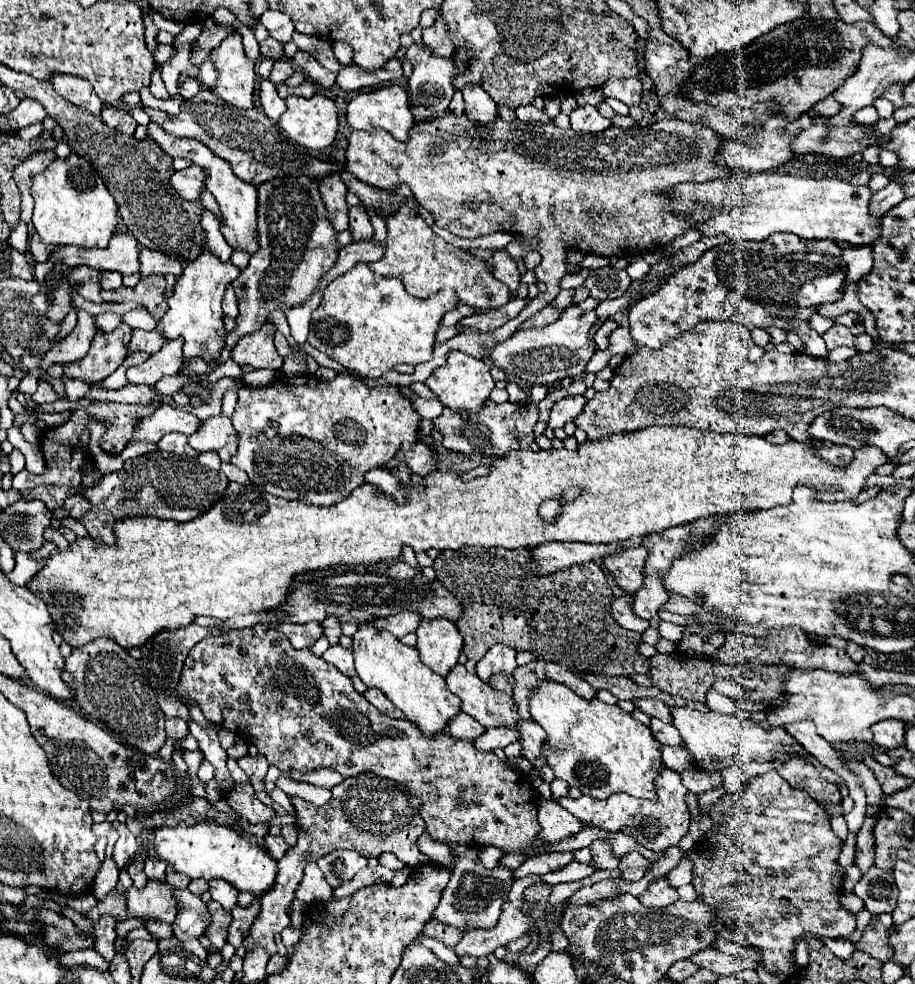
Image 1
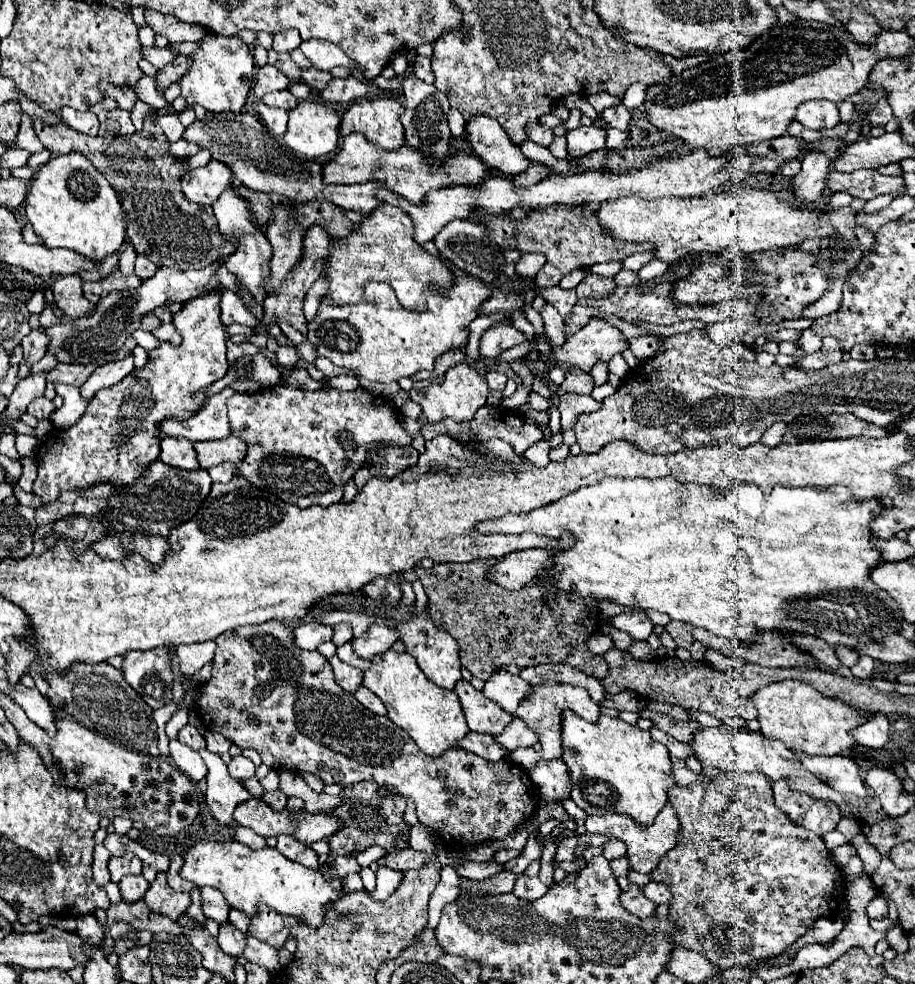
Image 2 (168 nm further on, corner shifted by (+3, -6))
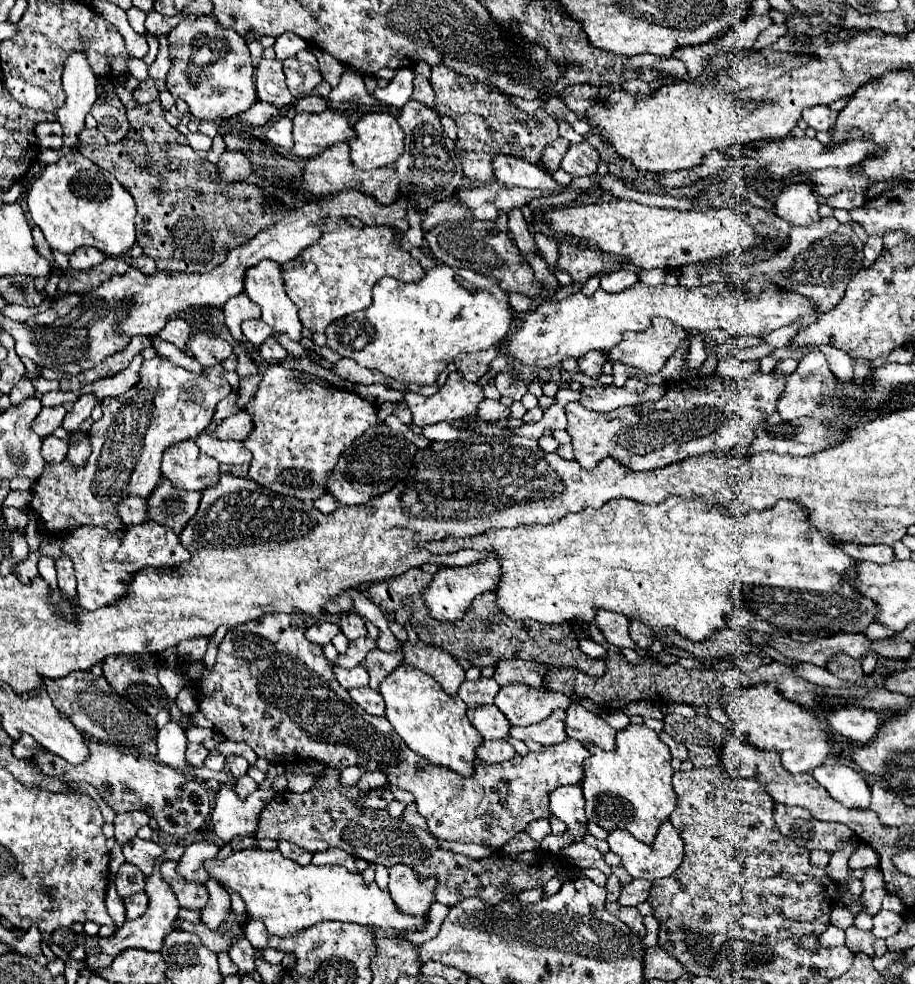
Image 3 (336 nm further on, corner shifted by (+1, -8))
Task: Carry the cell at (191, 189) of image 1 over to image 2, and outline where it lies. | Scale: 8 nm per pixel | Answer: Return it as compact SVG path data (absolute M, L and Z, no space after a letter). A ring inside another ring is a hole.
M210 161L208 165L198 167L180 179L184 197L200 205L212 205L216 197L228 189L228 185L232 185L232 173L220 161Z

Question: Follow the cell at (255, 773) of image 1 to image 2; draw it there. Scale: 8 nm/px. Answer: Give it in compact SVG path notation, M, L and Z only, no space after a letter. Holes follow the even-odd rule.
M232 757L232 761L230 761L230 765L228 765L228 771L230 771L230 775L234 777L234 779L238 779L238 781L244 781L244 779L252 779L254 777L254 763L250 761L250 759L246 759L246 757Z

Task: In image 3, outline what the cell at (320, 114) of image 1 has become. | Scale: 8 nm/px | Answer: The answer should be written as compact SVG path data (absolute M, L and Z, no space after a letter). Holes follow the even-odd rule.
M336 111L306 113L294 117L294 149L292 153L310 159L336 143L356 139L348 119Z

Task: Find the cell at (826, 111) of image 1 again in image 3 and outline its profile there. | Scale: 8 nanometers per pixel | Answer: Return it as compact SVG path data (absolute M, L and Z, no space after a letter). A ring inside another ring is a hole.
M818 105L818 107L810 107L802 113L804 121L808 123L808 127L816 129L816 131L830 131L832 121L830 121L830 107L826 105Z

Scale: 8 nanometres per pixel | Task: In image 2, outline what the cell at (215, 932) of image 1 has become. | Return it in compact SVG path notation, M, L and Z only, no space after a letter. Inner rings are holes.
M224 923L220 925L220 931L218 931L218 937L216 937L220 949L226 953L226 955L232 955L232 957L238 957L242 955L244 947L246 947L246 935L236 929L232 923Z

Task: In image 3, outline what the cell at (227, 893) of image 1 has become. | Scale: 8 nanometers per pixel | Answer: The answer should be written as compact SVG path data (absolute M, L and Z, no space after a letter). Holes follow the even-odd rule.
M214 879L206 881L210 899L206 907L200 911L200 921L208 927L218 927L226 919L226 911L230 911L230 895L228 891Z

